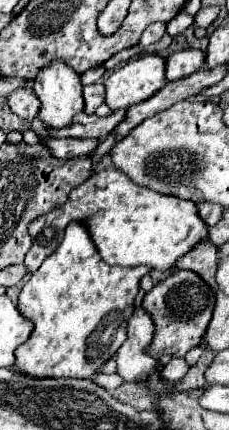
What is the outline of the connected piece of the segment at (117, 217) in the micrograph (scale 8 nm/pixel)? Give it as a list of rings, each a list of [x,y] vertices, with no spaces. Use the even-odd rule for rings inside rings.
[[[105,169],[93,173],[85,183],[75,187],[61,207],[41,215],[41,219],[29,225],[33,245],[25,255],[25,265],[31,273],[35,273],[39,265],[55,253],[63,239],[63,231],[71,221],[83,223],[101,259],[119,267],[149,265],[159,271],[171,271],[181,255],[209,235],[209,229],[197,215],[195,203],[145,189],[135,185],[123,171]]]

